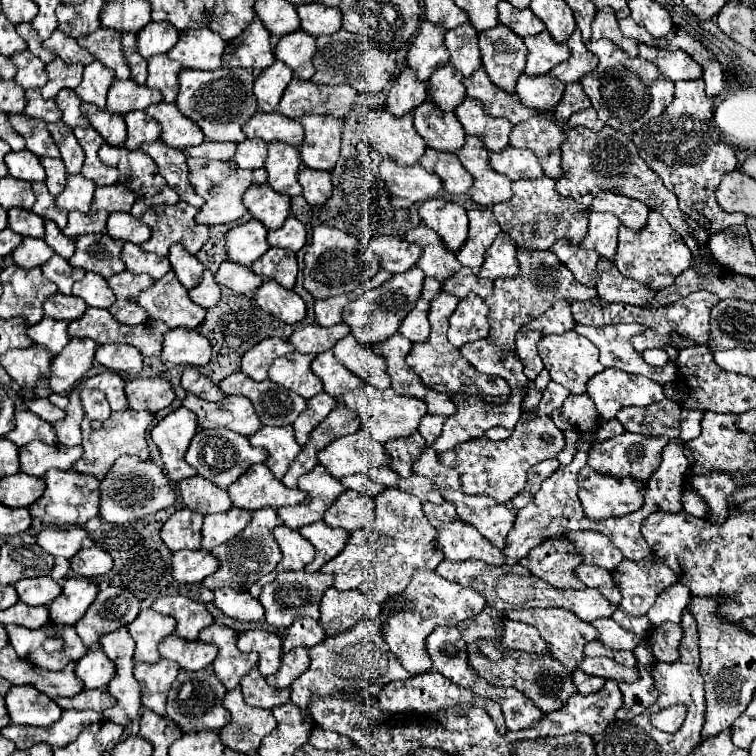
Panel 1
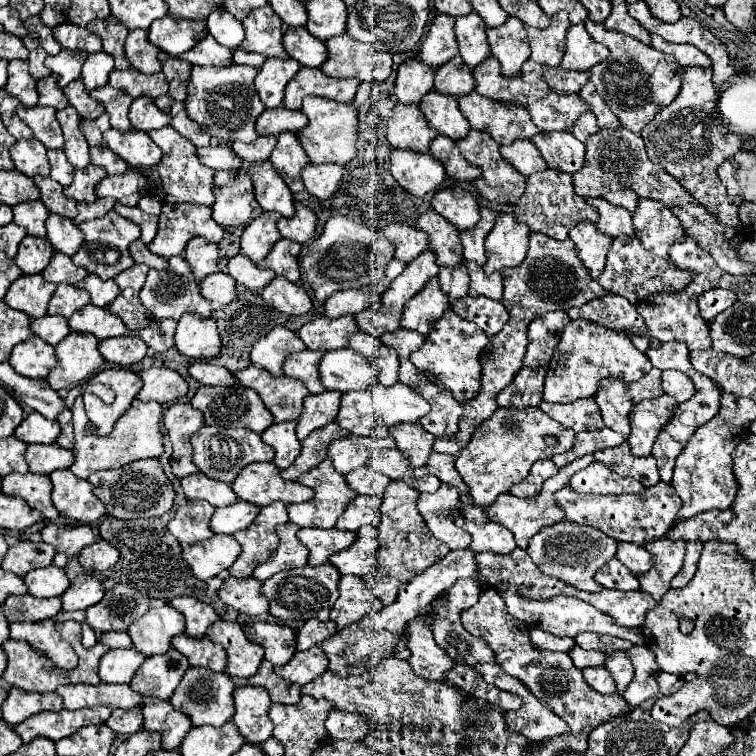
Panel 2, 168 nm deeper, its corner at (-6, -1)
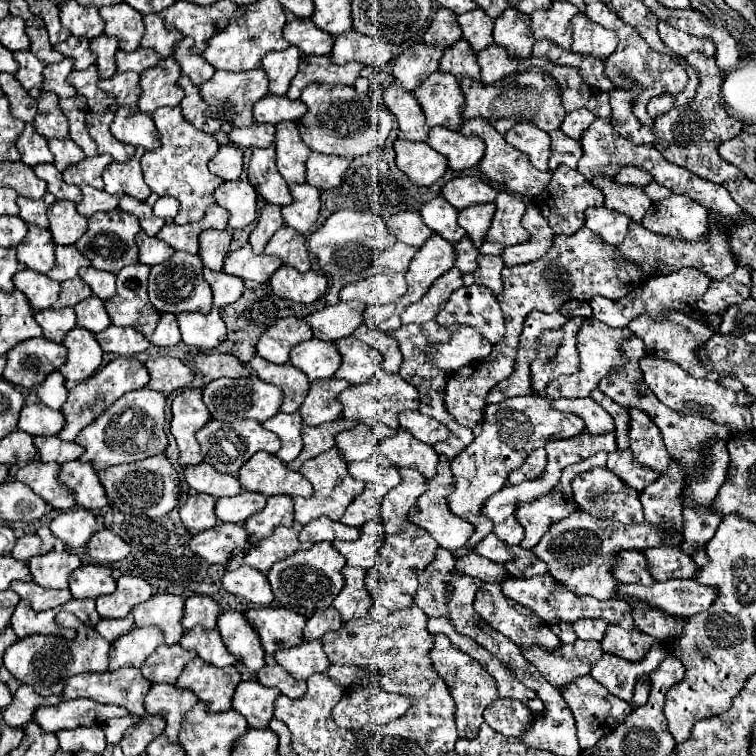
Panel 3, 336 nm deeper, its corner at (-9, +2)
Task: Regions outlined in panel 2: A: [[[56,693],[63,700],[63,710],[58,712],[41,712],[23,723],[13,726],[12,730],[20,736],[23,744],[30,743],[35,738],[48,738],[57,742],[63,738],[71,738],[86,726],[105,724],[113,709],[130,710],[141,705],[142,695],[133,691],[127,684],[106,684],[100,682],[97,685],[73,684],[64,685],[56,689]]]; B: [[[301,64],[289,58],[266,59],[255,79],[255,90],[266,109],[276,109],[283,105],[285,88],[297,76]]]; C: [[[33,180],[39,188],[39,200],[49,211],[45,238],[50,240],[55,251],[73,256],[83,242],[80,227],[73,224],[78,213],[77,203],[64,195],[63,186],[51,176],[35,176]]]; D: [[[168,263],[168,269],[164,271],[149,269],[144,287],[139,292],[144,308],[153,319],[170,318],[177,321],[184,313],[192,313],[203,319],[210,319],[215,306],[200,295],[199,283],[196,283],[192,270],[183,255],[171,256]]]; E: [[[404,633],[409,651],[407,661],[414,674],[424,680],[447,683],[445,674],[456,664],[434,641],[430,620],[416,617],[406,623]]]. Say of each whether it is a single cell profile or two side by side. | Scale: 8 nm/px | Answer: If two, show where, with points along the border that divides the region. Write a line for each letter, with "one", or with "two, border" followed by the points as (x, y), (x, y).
A: two, border (63, 709), (79, 709), (94, 705), (105, 705), (112, 709)
B: one
C: two, border (49, 213), (58, 213), (72, 221)
D: one
E: one

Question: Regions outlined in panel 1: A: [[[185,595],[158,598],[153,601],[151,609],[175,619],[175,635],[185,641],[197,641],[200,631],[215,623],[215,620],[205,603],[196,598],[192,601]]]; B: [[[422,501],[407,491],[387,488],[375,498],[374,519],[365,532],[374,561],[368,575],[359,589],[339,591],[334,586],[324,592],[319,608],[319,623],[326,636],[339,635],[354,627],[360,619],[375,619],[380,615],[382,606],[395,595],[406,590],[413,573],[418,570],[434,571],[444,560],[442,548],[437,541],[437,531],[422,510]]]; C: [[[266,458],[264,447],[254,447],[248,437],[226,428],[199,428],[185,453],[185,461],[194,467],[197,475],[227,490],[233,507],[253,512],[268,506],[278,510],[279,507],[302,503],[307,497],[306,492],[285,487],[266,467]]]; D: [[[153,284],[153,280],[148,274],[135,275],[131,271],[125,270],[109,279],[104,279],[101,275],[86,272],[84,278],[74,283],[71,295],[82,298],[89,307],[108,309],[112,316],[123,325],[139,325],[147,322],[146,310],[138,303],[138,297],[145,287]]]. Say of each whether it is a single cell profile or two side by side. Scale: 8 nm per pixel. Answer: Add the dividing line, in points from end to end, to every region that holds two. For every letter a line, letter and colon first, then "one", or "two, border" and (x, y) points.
A: one
B: two, border (358, 590), (370, 598), (382, 604)
C: two, border (264, 464), (250, 465), (227, 490)
D: two, border (107, 280), (106, 282), (115, 297), (108, 309)

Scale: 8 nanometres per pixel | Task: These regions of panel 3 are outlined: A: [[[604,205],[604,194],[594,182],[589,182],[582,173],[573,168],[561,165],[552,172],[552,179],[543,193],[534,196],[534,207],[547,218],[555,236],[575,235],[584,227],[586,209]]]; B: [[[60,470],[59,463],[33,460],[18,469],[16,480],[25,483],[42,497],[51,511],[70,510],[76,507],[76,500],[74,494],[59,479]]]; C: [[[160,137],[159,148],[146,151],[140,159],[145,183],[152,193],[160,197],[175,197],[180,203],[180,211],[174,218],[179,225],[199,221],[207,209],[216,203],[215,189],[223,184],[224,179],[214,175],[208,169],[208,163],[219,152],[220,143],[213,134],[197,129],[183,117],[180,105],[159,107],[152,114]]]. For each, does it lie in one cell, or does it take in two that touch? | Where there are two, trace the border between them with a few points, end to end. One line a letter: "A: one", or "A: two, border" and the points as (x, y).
A: one
B: one
C: one

